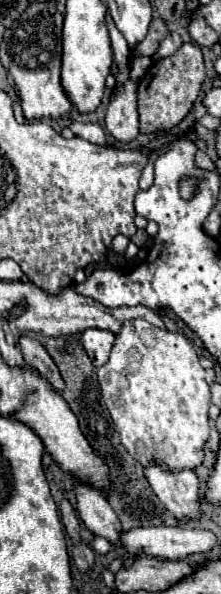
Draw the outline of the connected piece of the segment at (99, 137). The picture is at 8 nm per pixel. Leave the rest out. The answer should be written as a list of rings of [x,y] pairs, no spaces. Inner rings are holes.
[[[71,121],[71,125],[69,125],[69,127],[75,131],[75,135],[79,135],[79,137],[83,137],[83,139],[91,141],[91,143],[97,143],[97,145],[107,145],[105,131],[103,131],[99,125],[81,127],[81,123],[77,123],[77,121]]]

